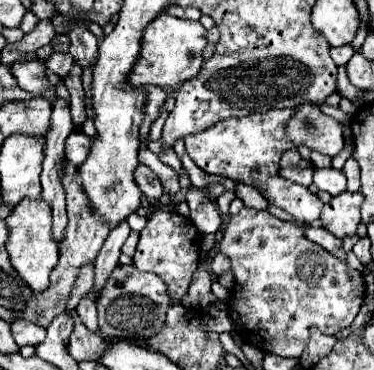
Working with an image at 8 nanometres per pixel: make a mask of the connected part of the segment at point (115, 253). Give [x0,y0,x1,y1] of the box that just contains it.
[85,221,131,301]

